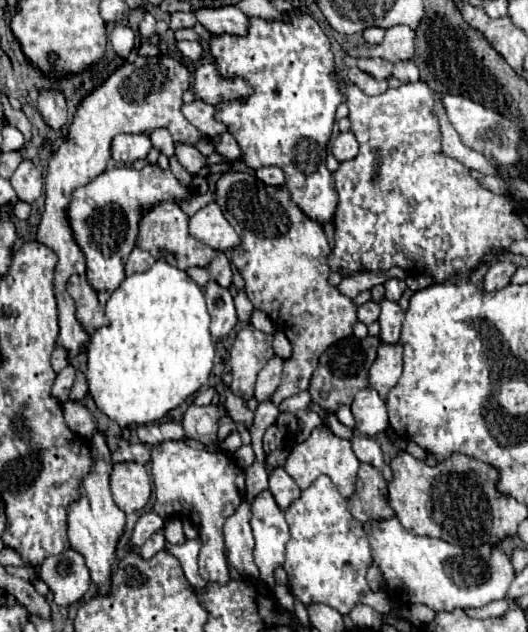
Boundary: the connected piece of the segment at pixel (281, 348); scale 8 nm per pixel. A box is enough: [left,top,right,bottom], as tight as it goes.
[273,332,291,360]

